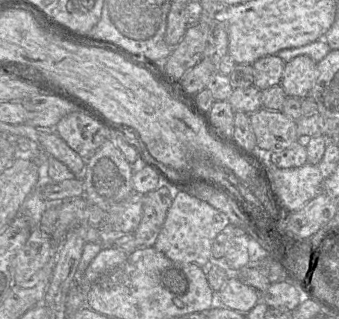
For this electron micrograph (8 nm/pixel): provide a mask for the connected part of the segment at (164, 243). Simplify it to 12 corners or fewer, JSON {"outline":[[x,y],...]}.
{"outline":[[174,192],[154,248],[207,268],[225,213]]}

